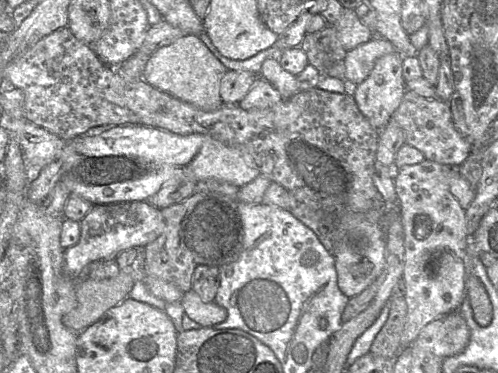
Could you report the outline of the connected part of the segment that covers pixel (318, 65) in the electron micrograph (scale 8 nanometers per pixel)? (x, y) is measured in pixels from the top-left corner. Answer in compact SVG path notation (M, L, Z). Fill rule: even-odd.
M332 25L320 31L307 33L300 45L312 65L321 76L345 81L345 57L347 50L342 46Z

